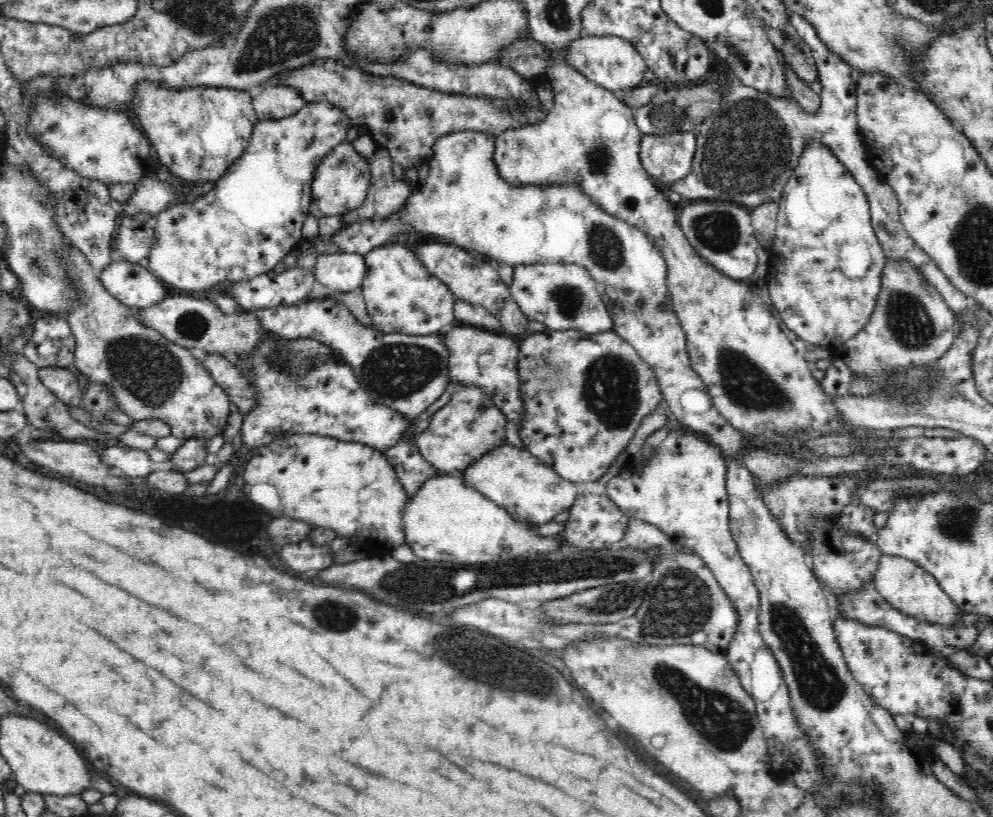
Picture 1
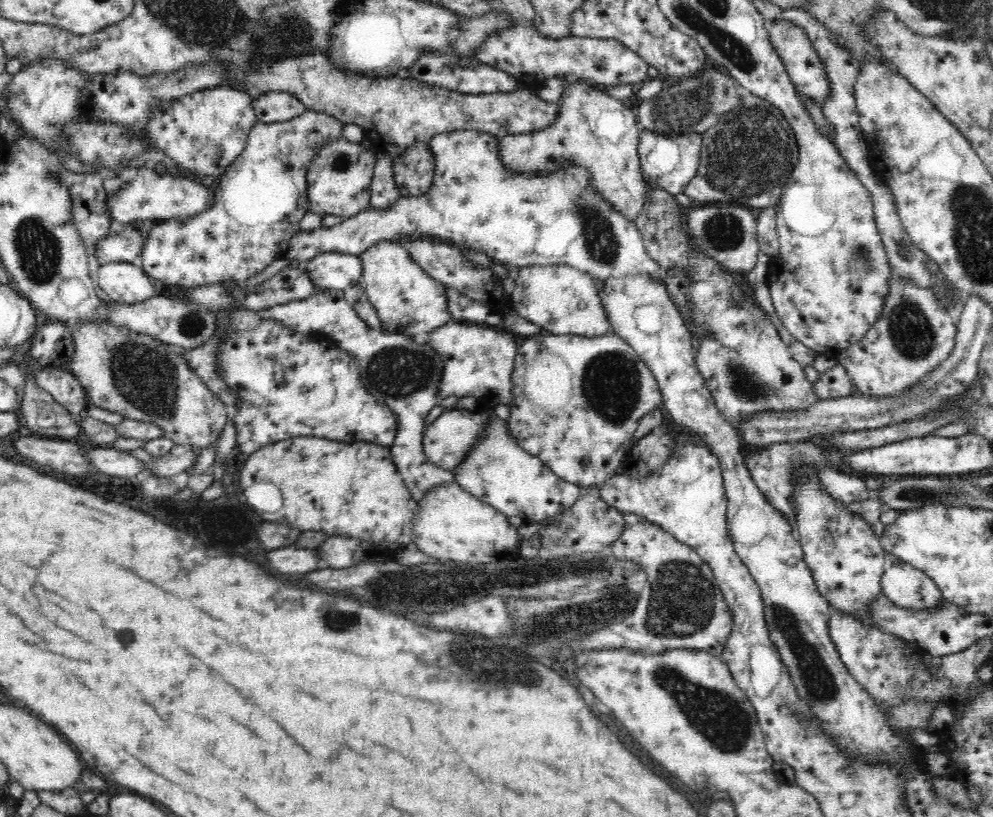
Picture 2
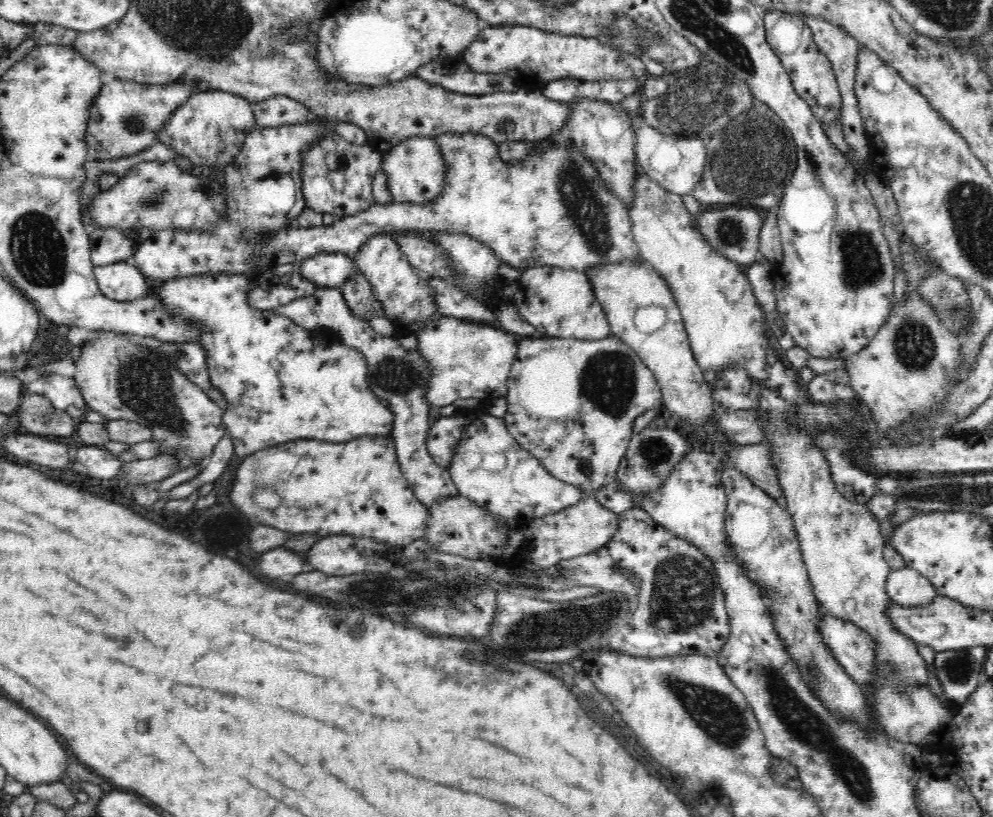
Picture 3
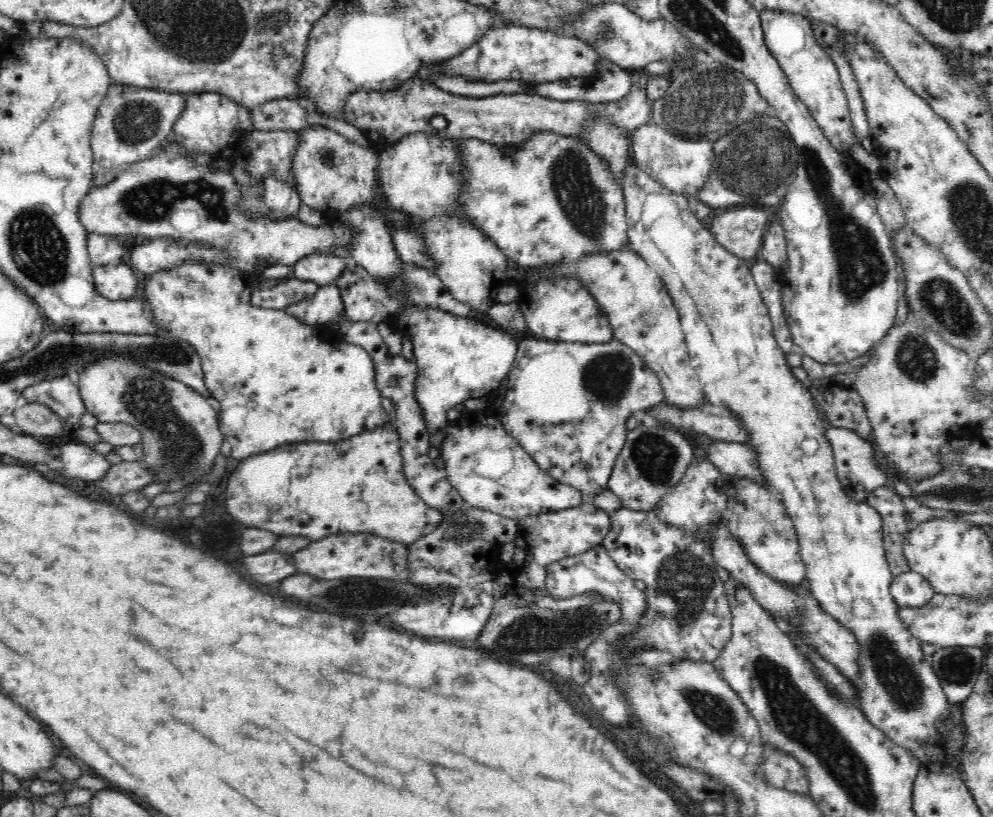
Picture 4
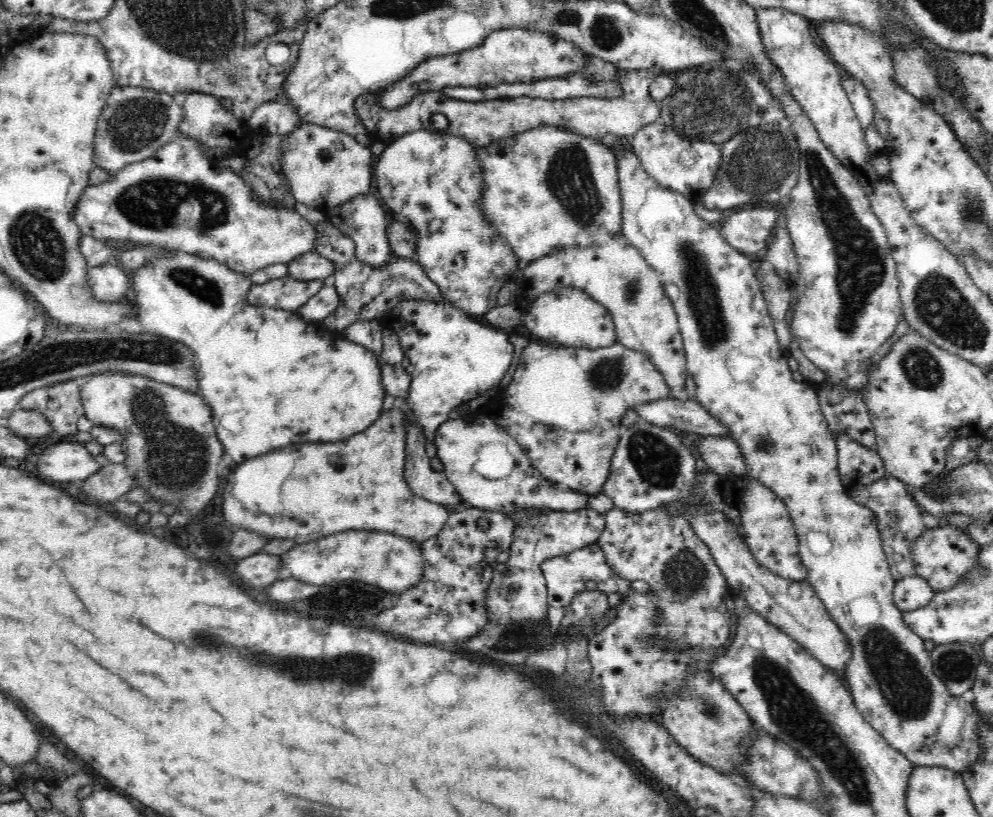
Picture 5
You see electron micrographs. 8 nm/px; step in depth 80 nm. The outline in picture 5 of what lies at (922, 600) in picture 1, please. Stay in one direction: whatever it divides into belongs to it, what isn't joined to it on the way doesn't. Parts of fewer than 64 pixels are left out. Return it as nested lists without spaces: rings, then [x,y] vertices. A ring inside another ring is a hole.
[[[920,576],[907,577],[895,582],[893,601],[903,612],[926,606],[935,595],[935,590]]]

